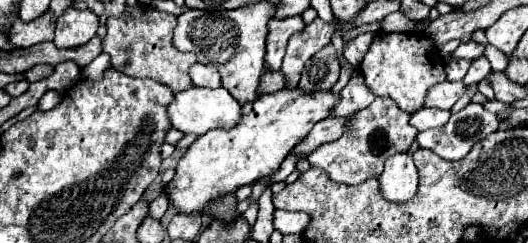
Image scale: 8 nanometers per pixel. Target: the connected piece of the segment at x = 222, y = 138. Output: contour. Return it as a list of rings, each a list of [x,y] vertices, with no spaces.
[[[299,87],[261,95],[257,103],[247,103],[241,109],[243,115],[233,129],[213,129],[197,137],[179,161],[175,179],[163,191],[169,195],[169,201],[177,207],[177,211],[201,213],[209,201],[223,193],[237,191],[243,185],[275,173],[295,145],[305,139],[317,121],[329,117],[339,101],[341,95],[333,91],[305,93]]]

